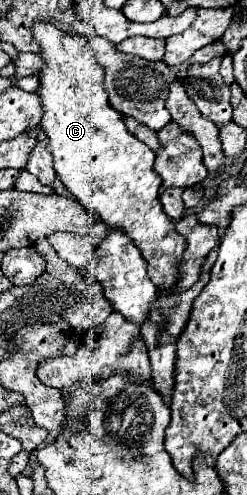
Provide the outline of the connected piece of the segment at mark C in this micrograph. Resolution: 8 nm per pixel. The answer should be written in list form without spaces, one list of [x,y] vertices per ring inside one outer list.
[[[42,22],[32,26],[34,40],[42,46],[42,58],[46,60],[46,66],[40,74],[40,98],[44,106],[42,116],[42,130],[48,136],[48,150],[54,156],[54,170],[56,176],[62,180],[66,190],[90,212],[96,212],[102,222],[112,230],[122,230],[142,252],[142,256],[148,262],[148,276],[158,286],[160,292],[170,292],[178,282],[178,268],[180,258],[186,250],[184,236],[180,236],[174,228],[174,222],[164,214],[162,202],[160,202],[160,176],[154,172],[154,158],[156,154],[138,138],[134,138],[122,120],[122,114],[118,114],[106,98],[106,92],[102,88],[104,70],[98,66],[90,46],[84,38],[74,38],[64,32],[60,32],[54,24]]]

